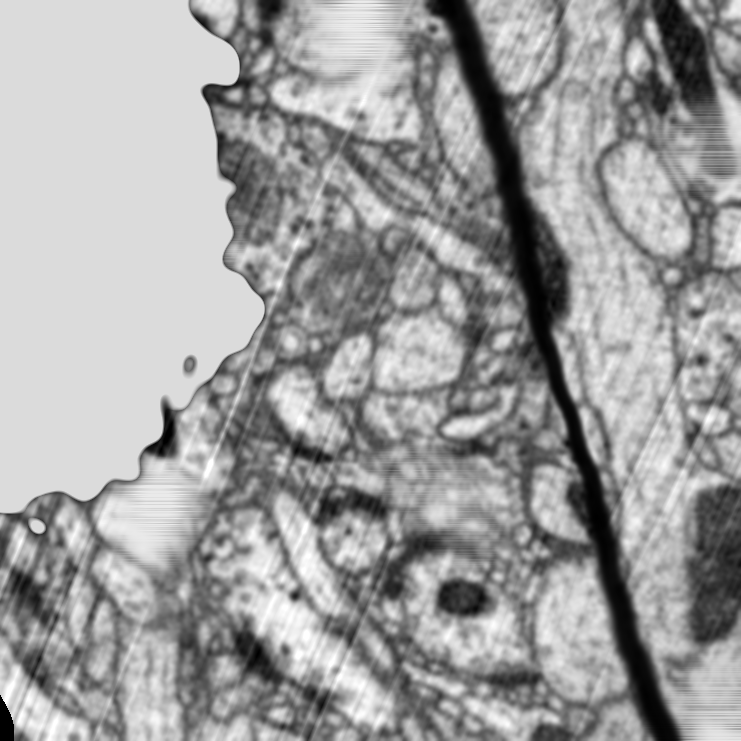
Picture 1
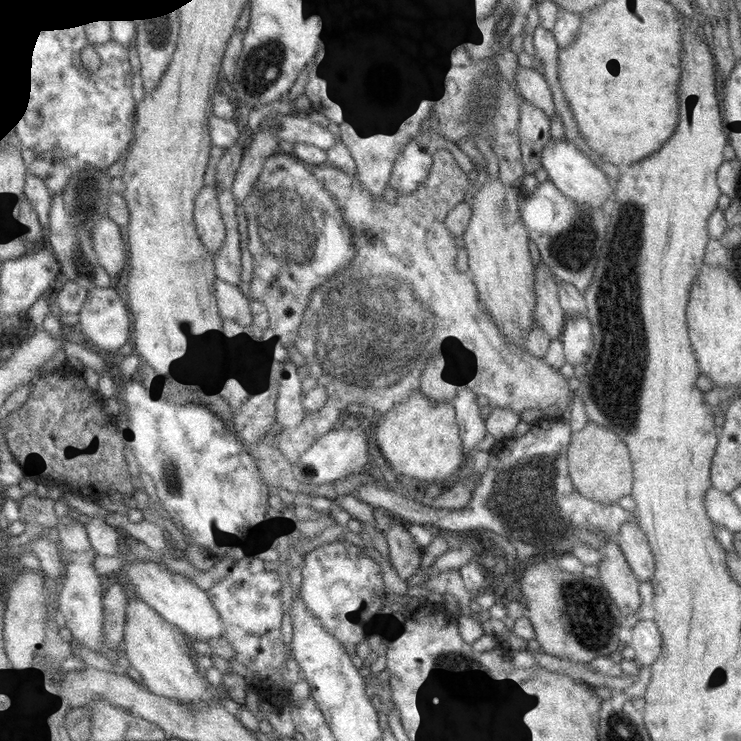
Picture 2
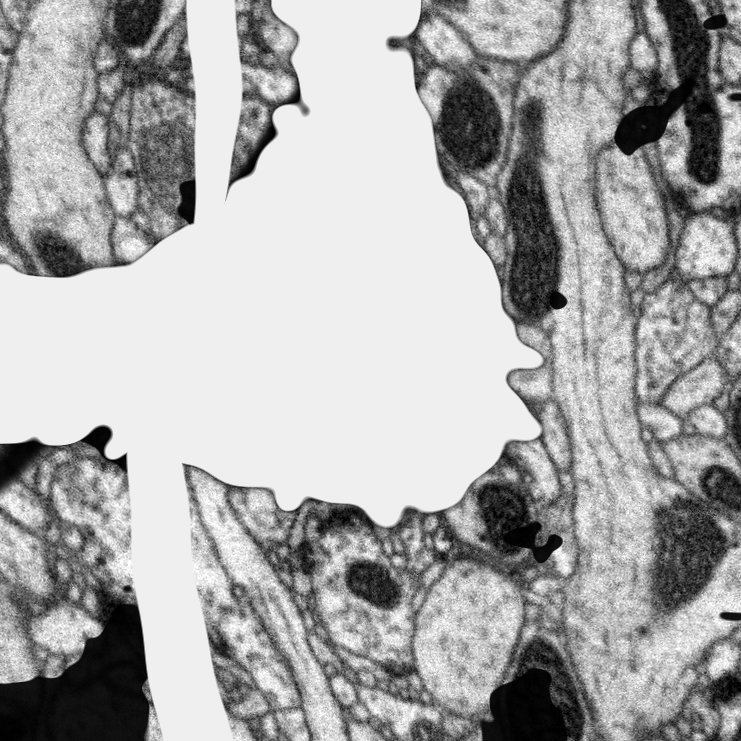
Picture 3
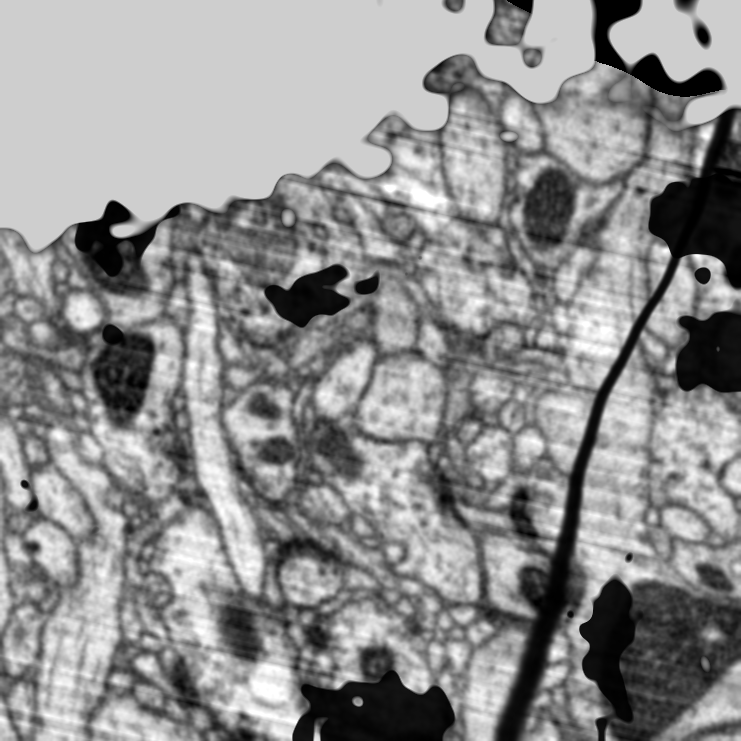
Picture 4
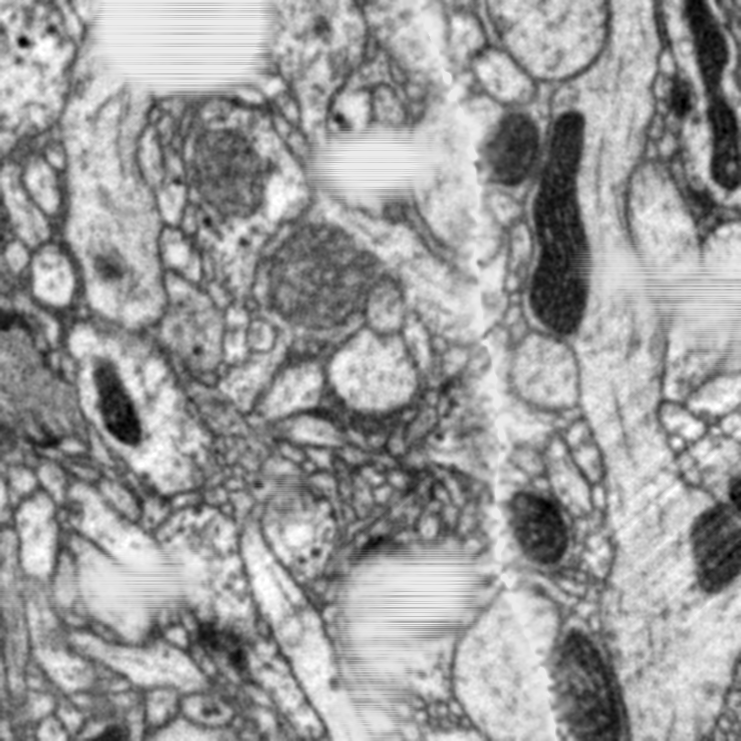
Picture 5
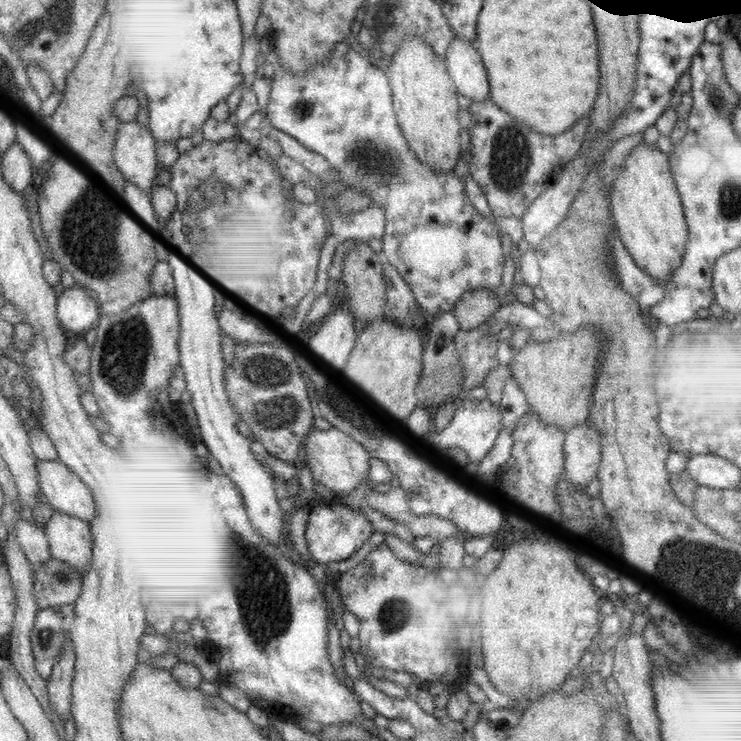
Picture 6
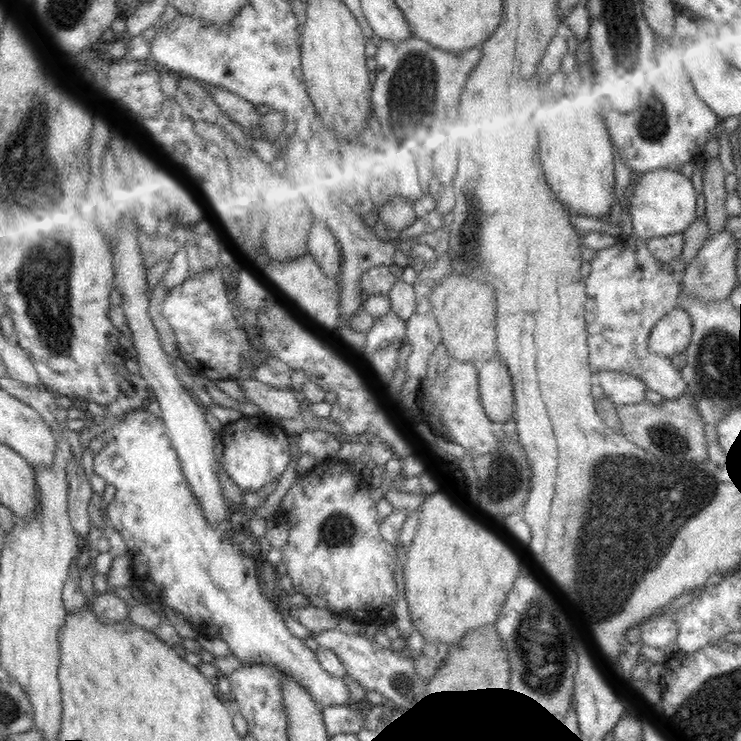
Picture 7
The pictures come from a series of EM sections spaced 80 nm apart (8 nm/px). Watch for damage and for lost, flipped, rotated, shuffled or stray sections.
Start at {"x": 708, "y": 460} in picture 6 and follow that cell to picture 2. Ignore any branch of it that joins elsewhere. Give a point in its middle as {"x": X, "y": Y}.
{"x": 722, "y": 513}

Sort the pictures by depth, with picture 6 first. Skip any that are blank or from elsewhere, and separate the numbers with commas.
6, 4, 7, 1, 3, 5, 2

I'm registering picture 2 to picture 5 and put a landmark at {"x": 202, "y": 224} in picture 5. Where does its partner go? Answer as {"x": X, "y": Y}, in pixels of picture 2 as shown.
{"x": 258, "y": 278}

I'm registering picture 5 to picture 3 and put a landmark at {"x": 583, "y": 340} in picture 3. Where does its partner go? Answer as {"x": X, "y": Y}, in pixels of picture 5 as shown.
{"x": 610, "y": 345}

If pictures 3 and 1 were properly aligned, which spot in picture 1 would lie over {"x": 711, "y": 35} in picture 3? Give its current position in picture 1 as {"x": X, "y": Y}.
{"x": 705, "y": 35}

